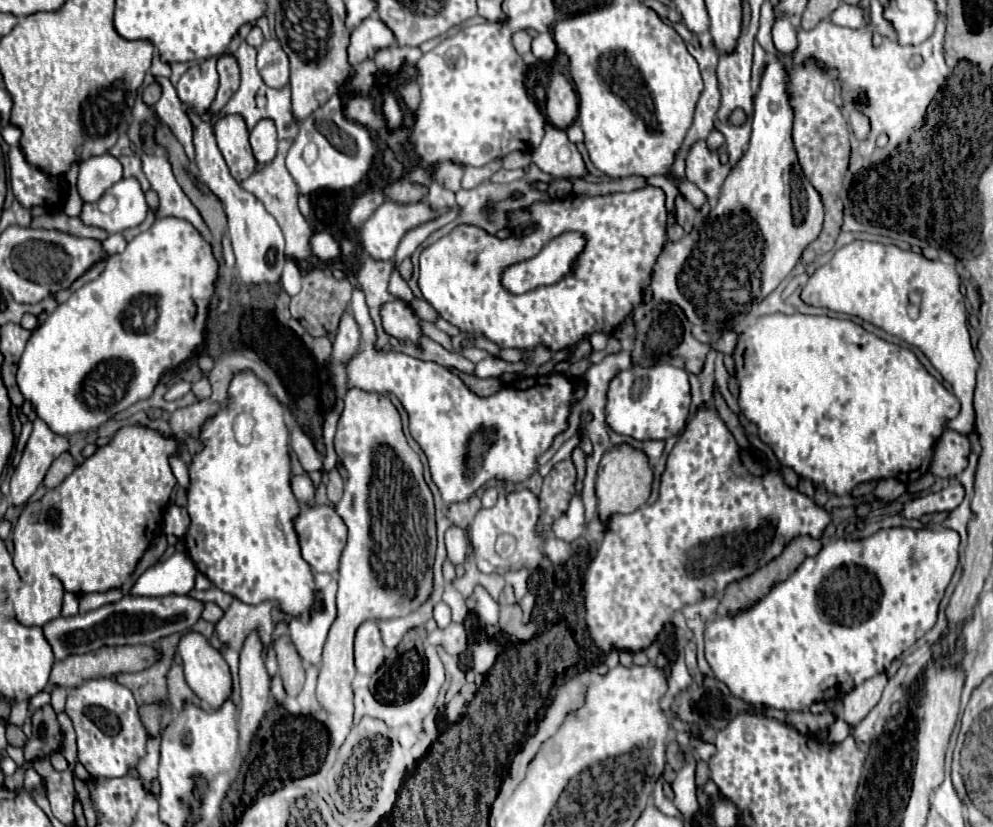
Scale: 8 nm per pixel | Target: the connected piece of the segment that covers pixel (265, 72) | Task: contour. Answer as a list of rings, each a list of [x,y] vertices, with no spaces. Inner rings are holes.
[[[269,39],[257,49],[257,69],[269,87],[289,83],[289,57],[277,39]]]

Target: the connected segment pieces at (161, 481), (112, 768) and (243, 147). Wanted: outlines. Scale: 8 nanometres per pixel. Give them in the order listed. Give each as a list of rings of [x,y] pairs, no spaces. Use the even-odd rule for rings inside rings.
[[[129,425],[117,431],[109,445],[99,447],[99,451],[85,459],[83,465],[77,465],[75,471],[53,491],[49,491],[43,499],[35,503],[27,503],[13,527],[13,565],[25,575],[31,563],[45,565],[55,577],[61,579],[67,591],[77,595],[107,591],[113,587],[121,587],[129,581],[135,571],[139,559],[147,551],[153,541],[153,531],[161,529],[163,507],[169,503],[171,489],[175,487],[175,477],[167,463],[169,455],[177,453],[175,439],[165,439],[157,431]]]
[[[91,679],[81,687],[67,689],[65,713],[73,721],[77,733],[79,763],[97,779],[125,777],[137,771],[139,761],[145,757],[147,729],[137,715],[133,693],[113,679]]]
[[[223,115],[215,123],[217,147],[223,153],[235,181],[245,181],[255,169],[255,157],[249,147],[249,129],[241,115]]]

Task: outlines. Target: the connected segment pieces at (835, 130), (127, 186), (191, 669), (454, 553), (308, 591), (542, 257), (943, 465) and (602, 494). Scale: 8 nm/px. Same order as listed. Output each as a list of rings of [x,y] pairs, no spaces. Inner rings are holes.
[[[805,63],[803,67],[791,67],[791,105],[795,109],[793,123],[793,143],[799,155],[805,177],[821,193],[825,203],[825,223],[821,235],[807,247],[811,253],[827,253],[833,249],[839,227],[843,221],[843,203],[841,203],[841,183],[849,165],[849,127],[843,117],[843,99],[841,87],[835,71],[823,71],[817,63]]]
[[[121,179],[109,191],[117,199],[115,211],[105,215],[97,209],[97,203],[85,203],[81,213],[81,221],[85,225],[101,227],[107,233],[121,233],[123,229],[137,227],[145,221],[149,207],[145,203],[145,195],[137,179]]]
[[[187,631],[181,635],[181,641],[177,645],[177,651],[181,655],[183,667],[185,667],[185,681],[193,689],[193,693],[205,701],[211,709],[217,709],[229,695],[231,695],[231,673],[229,665],[225,663],[219,649],[215,649],[201,633]]]
[[[449,527],[445,533],[445,545],[447,545],[447,555],[453,565],[465,561],[467,553],[467,537],[461,527]]]
[[[237,371],[229,385],[229,401],[209,417],[201,429],[201,451],[193,457],[189,467],[191,485],[187,489],[187,511],[191,525],[185,533],[187,555],[195,567],[221,591],[235,595],[243,603],[261,603],[267,599],[279,601],[279,607],[297,617],[313,607],[313,573],[303,561],[299,551],[297,533],[293,529],[293,519],[299,515],[299,503],[291,493],[289,479],[289,431],[283,421],[283,405],[271,393],[265,381],[261,381],[253,371]],[[247,413],[255,419],[253,439],[249,445],[239,445],[233,435],[233,421],[237,415]]]
[[[575,231],[563,233],[563,235],[547,241],[543,245],[543,249],[539,251],[539,255],[527,259],[523,263],[513,263],[511,267],[505,267],[503,275],[501,275],[501,283],[513,295],[521,295],[521,293],[533,291],[535,287],[555,285],[555,283],[559,283],[559,279],[563,279],[563,275],[569,275],[575,269],[575,259],[579,259],[579,251],[583,251],[585,245],[587,245],[587,241],[583,239],[583,235],[579,235]]]
[[[945,429],[933,449],[929,471],[941,479],[955,477],[967,467],[969,453],[971,453],[971,443],[967,435],[959,435],[957,431]]]
[[[619,445],[611,449],[609,453],[603,455],[599,469],[597,469],[597,483],[595,483],[595,493],[597,493],[597,507],[599,507],[599,519],[603,525],[609,523],[611,515],[625,515],[633,513],[645,501],[649,499],[651,493],[651,467],[647,457],[641,451],[635,451],[629,445]]]

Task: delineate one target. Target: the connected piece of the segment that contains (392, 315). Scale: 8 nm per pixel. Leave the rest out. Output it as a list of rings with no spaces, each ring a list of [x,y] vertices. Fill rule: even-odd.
[[[389,301],[381,305],[381,321],[387,335],[395,337],[399,343],[413,343],[419,347],[423,331],[419,325],[419,317],[413,313],[413,309],[401,301]]]

